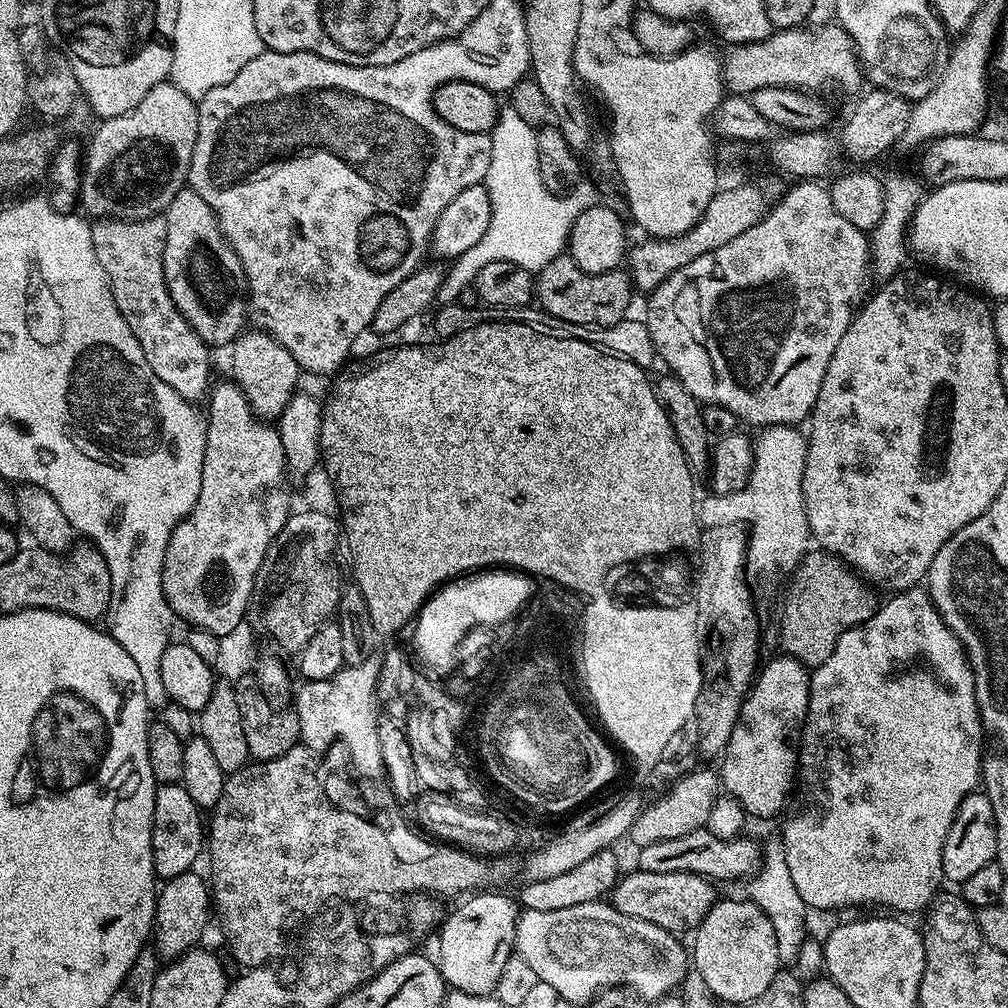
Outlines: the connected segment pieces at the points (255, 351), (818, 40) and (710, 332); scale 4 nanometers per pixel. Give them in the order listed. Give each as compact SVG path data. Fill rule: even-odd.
M248 330L236 337L231 345L231 379L246 394L252 407L252 413L261 421L276 422L286 410L290 398L296 395L302 369L284 346L272 336L259 330ZM252 331L252 332L251 332Z
M837 22L827 27L817 27L815 30L808 26L773 30L766 38L749 44L734 44L727 50L729 52L725 51L722 56L724 87L729 93L738 96L748 96L763 88L816 90L812 88L822 88L828 84L844 90L852 90L864 80L853 40Z
M801 179L780 201L771 205L768 215L761 218L746 234L738 234L738 238L730 238L718 250L710 250L686 266L682 270L672 272L663 282L647 297L648 316L646 323L650 330L650 338L656 347L657 357L662 361L669 373L690 390L694 399L701 405L717 404L726 406L730 414L736 416L737 421L755 426L770 424L791 424L800 426L811 417L814 406L818 402L818 390L822 390L822 378L826 378L826 366L830 358L834 358L834 350L838 350L838 342L842 342L842 334L846 334L848 323L854 315L852 299L860 292L864 284L864 271L870 268L870 240L869 237L854 222L846 222L838 210L834 210L832 193L823 183L816 180Z

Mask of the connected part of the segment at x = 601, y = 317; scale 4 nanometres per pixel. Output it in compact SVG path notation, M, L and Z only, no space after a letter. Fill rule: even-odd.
M567 254L554 258L538 273L534 280L534 300L543 311L549 312L554 318L562 318L562 322L581 324L587 328L595 326L597 329L609 328L612 324L625 319L629 315L628 307L632 304L634 285L631 275L627 271L617 270L606 274L586 274Z

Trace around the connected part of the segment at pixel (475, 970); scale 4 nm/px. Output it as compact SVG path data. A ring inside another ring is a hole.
M480 890L461 899L452 913L439 925L440 956L438 967L449 989L475 996L491 996L498 986L498 977L506 966L506 958L514 954L516 923L521 909L508 896L493 890Z

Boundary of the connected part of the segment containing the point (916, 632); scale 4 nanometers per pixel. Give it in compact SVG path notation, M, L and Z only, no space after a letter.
M923 587L907 588L905 592L897 592L887 598L889 600L885 604L883 601L870 619L850 630L846 630L846 634L842 634L842 638L838 638L838 646L834 646L834 654L830 654L830 658L826 658L826 662L822 662L818 667L811 669L810 672L812 678L810 682L810 702L808 703L808 720L804 724L800 737L798 783L795 785L790 807L783 817L783 820L785 820L782 839L786 850L786 866L790 866L790 878L794 878L794 886L798 886L798 894L802 898L802 902L806 902L809 909L812 910L816 910L816 908L856 908L859 904L881 904L884 908L893 908L896 911L893 913L896 914L908 914L904 912L923 913L928 905L935 900L936 893L941 891L942 885L945 883L944 871L942 870L942 846L946 842L946 834L950 834L950 826L958 814L958 806L962 802L962 798L966 798L970 793L977 791L978 785L981 783L982 751L980 752L980 747L983 746L984 740L986 741L986 733L984 724L980 721L980 711L976 701L976 675L973 674L972 664L964 653L963 644L954 635L950 626L940 617L934 602L928 597L928 593Z

